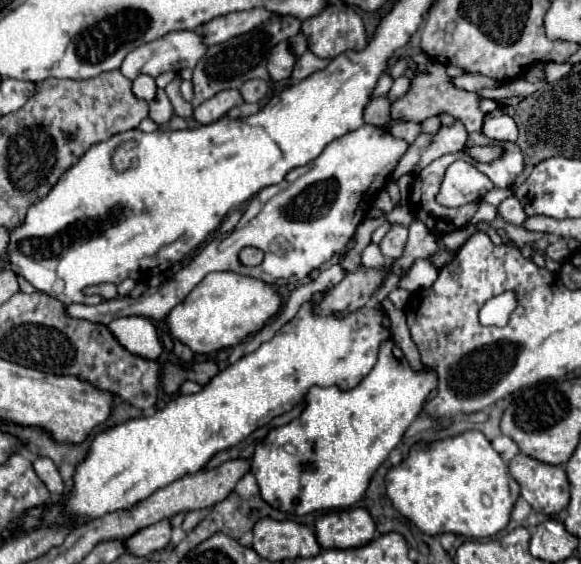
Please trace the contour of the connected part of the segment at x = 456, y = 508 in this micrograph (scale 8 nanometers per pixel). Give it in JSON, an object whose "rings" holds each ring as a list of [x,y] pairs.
{"rings":[[[470,430],[446,442],[436,442],[430,450],[412,450],[402,464],[390,468],[386,474],[386,490],[394,508],[424,534],[434,536],[452,532],[466,538],[488,538],[504,530],[510,522],[512,506],[520,496],[520,486],[510,476],[508,466],[492,448],[488,438],[478,430]]]}

